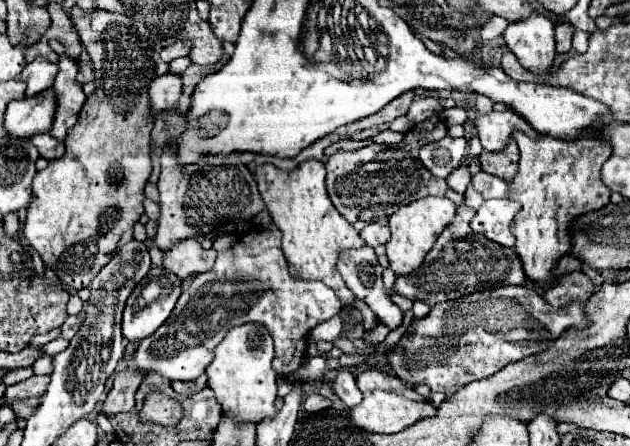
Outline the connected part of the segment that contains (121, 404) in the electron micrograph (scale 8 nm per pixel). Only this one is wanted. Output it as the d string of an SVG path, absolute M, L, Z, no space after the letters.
M125 368L115 374L113 388L107 394L107 400L101 406L101 414L111 418L121 412L131 412L135 406L135 392L141 384L143 376L133 368Z

